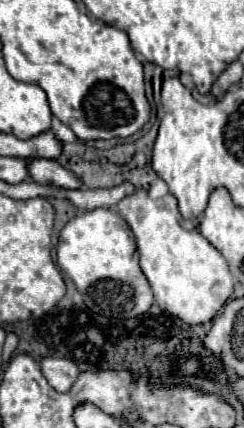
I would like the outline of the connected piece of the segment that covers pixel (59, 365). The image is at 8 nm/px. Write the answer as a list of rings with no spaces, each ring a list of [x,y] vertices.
[[[45,357],[41,361],[41,369],[45,379],[55,387],[55,391],[63,393],[69,391],[75,385],[75,379],[79,375],[79,369],[73,361],[69,359],[55,359],[55,357]]]

